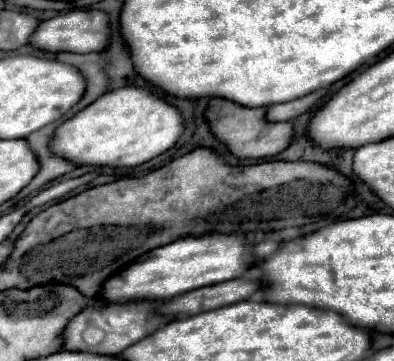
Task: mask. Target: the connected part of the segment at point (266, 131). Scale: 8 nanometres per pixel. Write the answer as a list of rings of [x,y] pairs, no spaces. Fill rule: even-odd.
[[[212,98],[208,102],[204,118],[210,124],[212,134],[228,146],[230,154],[244,160],[244,158],[274,156],[290,144],[292,124],[290,122],[266,122],[264,114],[266,114],[266,108],[244,108],[244,106],[238,106],[238,104],[230,102],[230,100]]]

